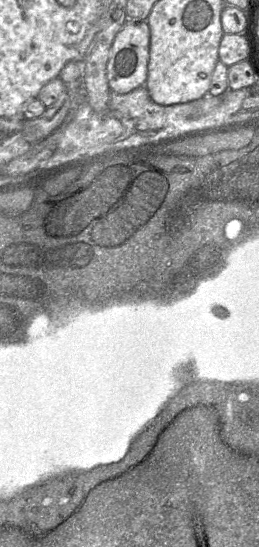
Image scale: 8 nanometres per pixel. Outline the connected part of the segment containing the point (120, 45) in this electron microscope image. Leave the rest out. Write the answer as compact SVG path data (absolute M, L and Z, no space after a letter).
M128 21L116 35L107 63L111 93L126 94L145 85L150 30L147 22Z

